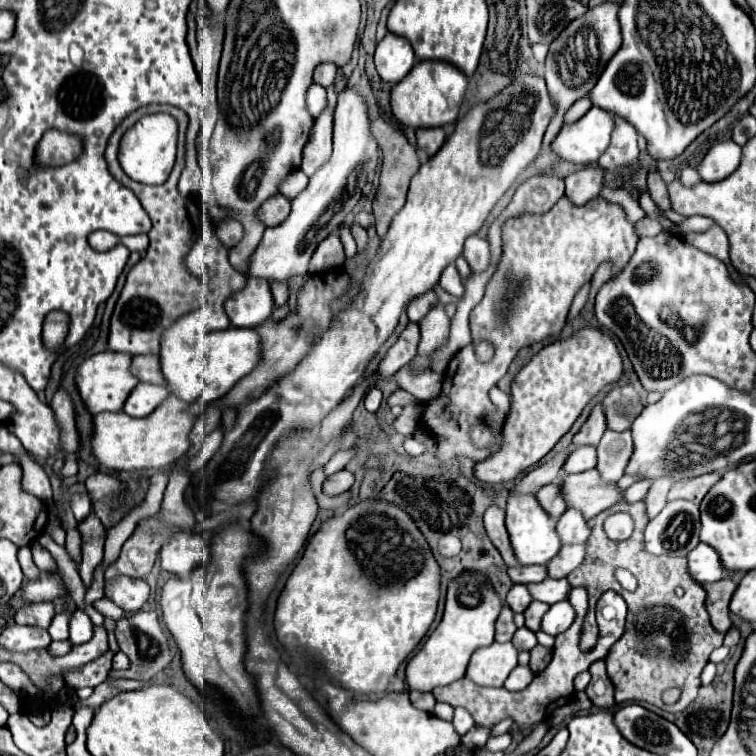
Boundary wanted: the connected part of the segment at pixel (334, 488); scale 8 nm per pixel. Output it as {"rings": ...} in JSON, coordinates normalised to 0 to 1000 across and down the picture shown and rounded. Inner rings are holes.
{"rings":[[[450,622],[450,624],[431,632],[431,638],[426,643],[426,651],[431,656],[447,656],[447,653],[463,648],[466,640],[468,640],[468,627],[460,624],[460,622]]]}

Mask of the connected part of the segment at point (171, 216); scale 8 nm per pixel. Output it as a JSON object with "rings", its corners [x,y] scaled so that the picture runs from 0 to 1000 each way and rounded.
{"rings":[[[198,138],[193,151],[220,148],[235,159],[235,206],[233,220],[228,222],[222,238],[209,246],[193,249],[193,280],[201,291],[201,304],[196,307],[198,325],[193,331],[190,344],[185,344],[167,365],[167,376],[159,386],[153,407],[146,423],[146,442],[143,442],[143,460],[151,466],[167,468],[201,468],[201,460],[212,460],[214,439],[235,423],[235,418],[262,407],[262,373],[259,368],[243,354],[241,344],[251,331],[251,310],[246,310],[246,278],[243,262],[235,257],[235,235],[243,222],[243,175],[249,167],[246,151],[233,140],[214,140]]]}

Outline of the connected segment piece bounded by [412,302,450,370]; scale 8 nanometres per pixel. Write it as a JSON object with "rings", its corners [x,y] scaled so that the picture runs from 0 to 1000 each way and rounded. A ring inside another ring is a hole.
{"rings":[[[579,399],[579,402],[574,402],[574,407],[566,410],[563,421],[558,421],[558,426],[556,426],[558,450],[553,458],[553,468],[545,476],[548,489],[569,487],[569,471],[590,455],[593,434],[595,434],[595,421],[587,413],[587,402]]]}

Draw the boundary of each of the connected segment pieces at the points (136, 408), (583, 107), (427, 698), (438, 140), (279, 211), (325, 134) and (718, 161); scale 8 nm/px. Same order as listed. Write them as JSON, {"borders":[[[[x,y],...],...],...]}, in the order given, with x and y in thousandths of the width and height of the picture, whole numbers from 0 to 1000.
{"borders":[[[[185,505],[169,524],[167,534],[164,534],[164,545],[180,553],[196,550],[198,545],[206,542],[206,537],[222,524],[222,513],[220,511],[206,511],[206,508],[193,508]]],[[[775,127],[775,130],[770,130],[770,132],[765,132],[765,135],[762,135],[751,148],[749,148],[746,161],[759,161],[759,159],[770,156],[780,143],[783,143],[783,135],[780,135],[780,130],[778,130],[778,127]]],[[[542,913],[542,926],[550,937],[556,937],[561,942],[571,942],[574,934],[577,934],[577,923],[569,915],[558,918],[558,915],[550,915],[550,913]]],[[[556,169],[550,172],[550,185],[553,185],[553,196],[558,196],[566,206],[574,206],[587,190],[590,177],[585,169]]],[[[373,257],[360,259],[357,265],[352,265],[352,270],[347,270],[341,275],[341,291],[352,302],[373,296],[373,291],[378,291],[381,283],[384,283],[384,265],[378,259],[373,259]]],[[[429,143],[429,148],[415,161],[410,185],[402,196],[402,212],[397,220],[405,233],[418,230],[439,204],[439,159],[442,159],[439,151],[442,151],[439,143]]],[[[968,185],[950,188],[931,206],[929,217],[923,220],[923,228],[926,228],[929,238],[934,238],[934,241],[958,238],[976,222],[979,206],[981,206],[981,198],[974,188],[968,188]]]]}

